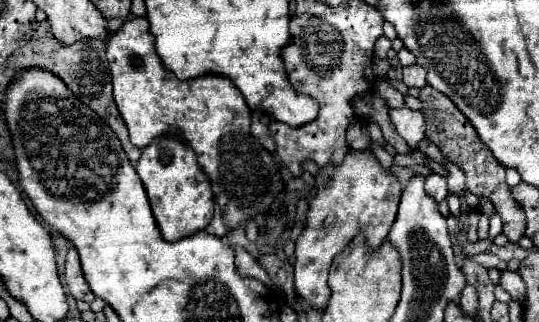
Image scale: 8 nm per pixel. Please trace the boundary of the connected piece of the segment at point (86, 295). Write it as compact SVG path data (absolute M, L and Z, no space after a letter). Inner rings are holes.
M73 247L69 249L67 261L65 261L65 283L67 283L67 289L73 295L73 299L77 299L77 301L81 299L81 301L87 301L87 303L95 301L95 295L93 295L93 291L89 289L89 285L83 277L79 257L77 257L77 251Z

